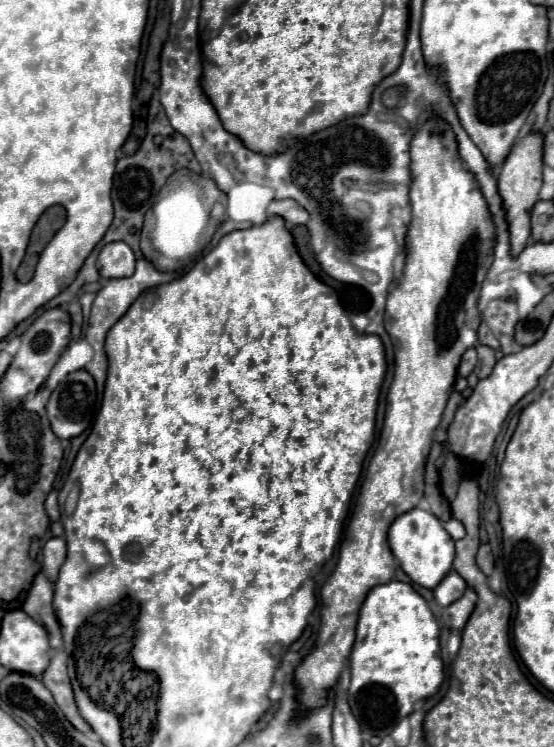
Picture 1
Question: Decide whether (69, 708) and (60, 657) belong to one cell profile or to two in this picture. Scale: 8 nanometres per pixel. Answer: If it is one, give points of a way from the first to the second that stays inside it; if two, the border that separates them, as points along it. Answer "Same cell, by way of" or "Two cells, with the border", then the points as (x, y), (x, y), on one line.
Same cell, by way of (48, 682)

